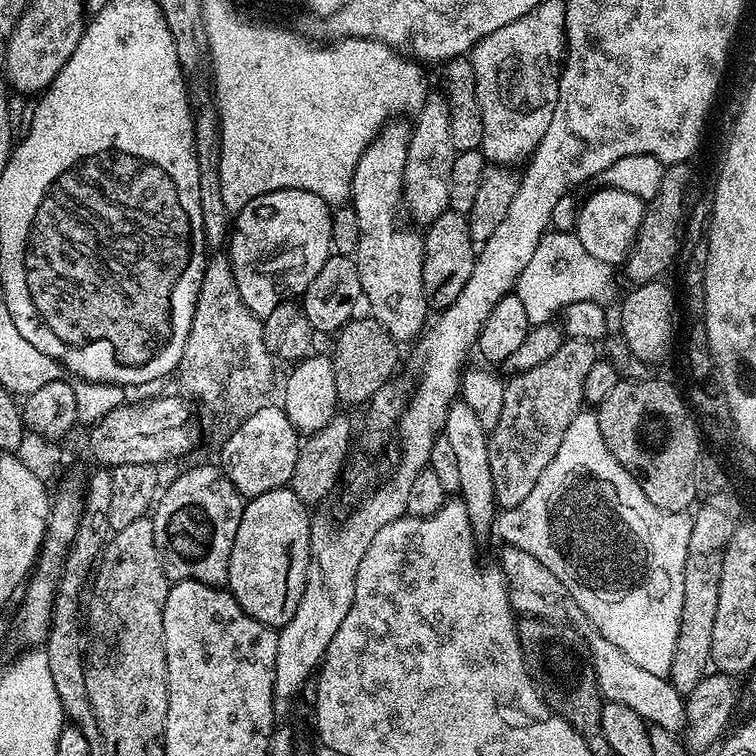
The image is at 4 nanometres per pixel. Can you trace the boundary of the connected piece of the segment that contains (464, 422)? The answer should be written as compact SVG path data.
M462 398L453 400L449 405L442 433L450 441L452 449L455 449L456 463L459 465L459 481L461 482L458 496L466 506L466 514L470 514L472 532L478 538L484 538L487 532L493 531L498 515L494 480L490 478L488 433L478 423L474 410L470 410L470 406L466 406L466 402Z

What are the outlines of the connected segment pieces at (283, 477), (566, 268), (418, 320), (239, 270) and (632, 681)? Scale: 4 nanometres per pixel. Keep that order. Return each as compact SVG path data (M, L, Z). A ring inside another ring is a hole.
M269 402L254 410L250 418L243 420L225 436L228 437L224 440L224 449L220 452L218 464L241 496L251 498L266 494L266 490L291 485L294 462L298 462L302 436L296 431L290 418L286 418L279 403Z
M549 230L538 242L526 270L518 278L514 295L522 298L529 325L546 324L553 319L552 312L559 313L567 304L593 300L607 305L616 296L616 276L613 265L598 262L594 254L588 253L586 246L576 237L575 231L557 232Z
M404 122L385 124L370 146L358 158L352 179L351 208L358 216L361 234L354 255L358 278L362 278L363 299L371 319L377 320L397 342L415 341L430 320L428 299L422 282L424 238L400 225L404 198L404 171L408 153L409 125Z
M274 190L246 202L240 212L235 213L234 223L226 241L226 255L234 270L234 282L242 302L255 316L265 317L271 314L274 306L283 300L303 297L306 286L314 282L314 274L322 270L332 249L331 222L333 209L318 194L310 190Z
M588 630L584 640L588 643L587 655L594 670L596 690L607 702L618 702L630 706L649 725L662 727L667 731L679 733L684 726L685 693L679 692L667 676L650 674L643 666L637 666L614 642L610 642L601 632ZM592 655L592 657L590 656Z

